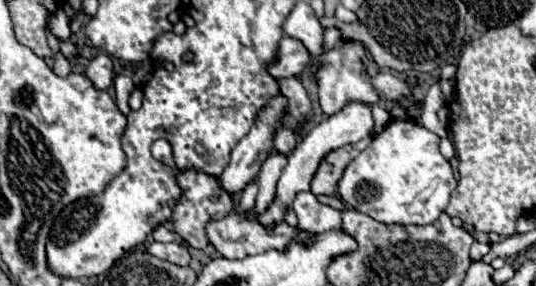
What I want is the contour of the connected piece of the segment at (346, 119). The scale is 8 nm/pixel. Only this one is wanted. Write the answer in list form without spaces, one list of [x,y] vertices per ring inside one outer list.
[[[349,102],[343,110],[339,110],[337,114],[329,116],[329,118],[323,118],[317,126],[313,126],[305,136],[303,140],[297,144],[297,148],[289,154],[289,162],[287,166],[283,168],[283,174],[277,182],[277,194],[275,194],[275,200],[273,204],[269,206],[269,210],[261,216],[261,222],[267,224],[267,226],[273,226],[275,222],[283,220],[283,212],[287,206],[293,204],[293,198],[299,194],[299,192],[305,192],[311,188],[311,180],[313,180],[313,174],[319,166],[319,162],[323,160],[325,154],[329,154],[331,150],[335,148],[341,148],[341,146],[347,146],[347,144],[353,144],[353,142],[359,142],[363,140],[365,136],[369,136],[369,132],[373,130],[373,116],[371,116],[371,108],[369,104],[365,102]]]

